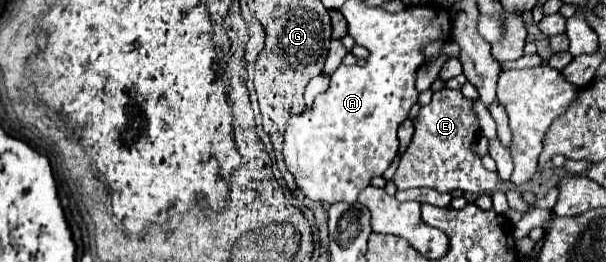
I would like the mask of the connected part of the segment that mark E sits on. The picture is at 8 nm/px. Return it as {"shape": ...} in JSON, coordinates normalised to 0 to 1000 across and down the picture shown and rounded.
{"shape":[[[736,332],[719,347],[710,401],[693,416],[683,492],[683,531],[660,599],[660,630],[647,683],[657,721],[713,714],[726,737],[743,737],[749,721],[805,737],[818,714],[822,660],[802,653],[792,599],[785,599],[776,569],[789,515],[789,454],[779,424],[779,385],[769,378],[762,347],[746,347]]]}

